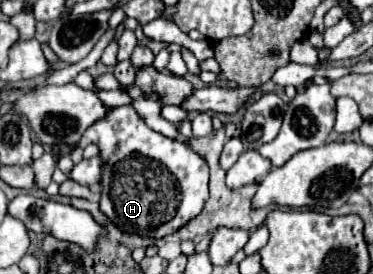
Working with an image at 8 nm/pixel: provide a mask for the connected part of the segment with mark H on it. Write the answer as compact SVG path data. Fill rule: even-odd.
M132 105L108 107L106 115L96 123L92 123L82 135L82 147L86 147L88 143L96 143L100 147L100 157L104 161L104 173L100 181L102 185L100 209L126 233L138 233L152 239L164 237L180 229L184 221L196 217L196 213L200 213L200 207L204 207L204 201L208 201L208 163L200 155L192 153L192 149L184 141L168 139L162 133L152 131L138 117ZM164 167L176 177L178 189L176 189L176 181L172 181L172 177L164 173Z

